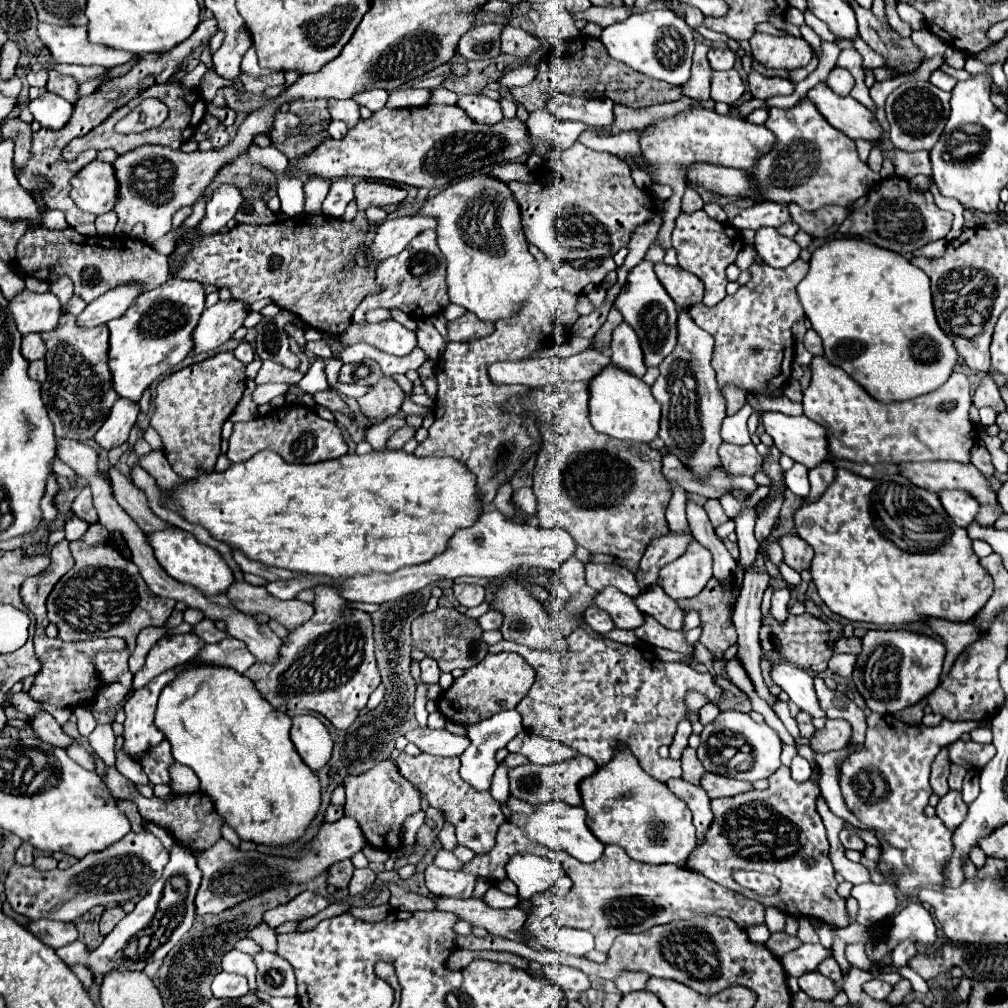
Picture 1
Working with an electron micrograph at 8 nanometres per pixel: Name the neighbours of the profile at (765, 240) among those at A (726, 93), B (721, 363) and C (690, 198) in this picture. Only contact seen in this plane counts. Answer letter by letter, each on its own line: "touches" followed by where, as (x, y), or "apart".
A: apart
B: touches (778, 267)
C: apart

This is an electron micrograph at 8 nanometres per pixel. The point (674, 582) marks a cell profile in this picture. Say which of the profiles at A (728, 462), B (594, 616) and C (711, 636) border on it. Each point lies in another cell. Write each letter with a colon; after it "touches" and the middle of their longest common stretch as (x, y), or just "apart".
A: apart
B: apart
C: touches (697, 594)

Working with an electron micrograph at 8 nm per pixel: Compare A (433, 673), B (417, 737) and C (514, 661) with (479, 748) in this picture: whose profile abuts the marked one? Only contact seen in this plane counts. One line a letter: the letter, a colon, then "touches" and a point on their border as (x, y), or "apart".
A: apart
B: touches (468, 738)
C: touches (489, 716)

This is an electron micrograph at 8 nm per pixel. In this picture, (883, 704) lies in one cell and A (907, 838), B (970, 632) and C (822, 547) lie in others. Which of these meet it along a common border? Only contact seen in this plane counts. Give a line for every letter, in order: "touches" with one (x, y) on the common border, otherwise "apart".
A: touches (884, 714)
B: touches (943, 660)
C: touches (889, 627)

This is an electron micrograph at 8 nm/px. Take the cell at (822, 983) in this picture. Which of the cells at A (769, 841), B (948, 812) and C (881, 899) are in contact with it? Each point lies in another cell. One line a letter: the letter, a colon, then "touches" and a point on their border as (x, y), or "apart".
A: apart
B: apart
C: apart

